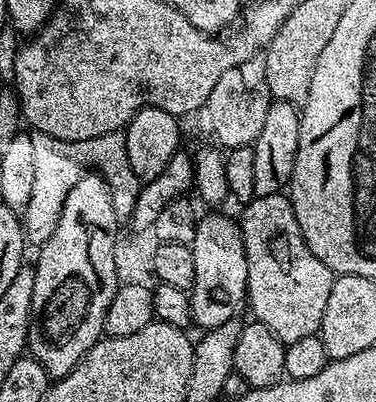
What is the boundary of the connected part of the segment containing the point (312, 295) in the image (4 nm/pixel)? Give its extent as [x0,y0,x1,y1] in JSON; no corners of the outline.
[242,192,335,346]

